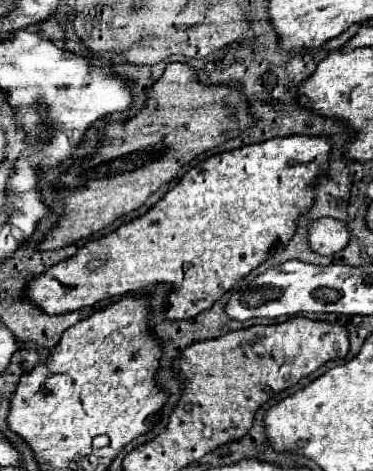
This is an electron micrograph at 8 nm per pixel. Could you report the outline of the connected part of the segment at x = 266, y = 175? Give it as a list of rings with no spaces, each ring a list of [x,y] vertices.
[[[326,136],[272,138],[238,150],[212,154],[198,166],[190,168],[144,216],[122,224],[100,240],[90,240],[72,258],[62,260],[48,272],[32,278],[22,296],[42,312],[58,316],[140,288],[166,284],[172,294],[168,298],[164,320],[192,320],[208,310],[250,270],[262,264],[274,248],[282,248],[292,238],[296,218],[312,206],[312,182],[328,166],[328,154],[330,140]]]

